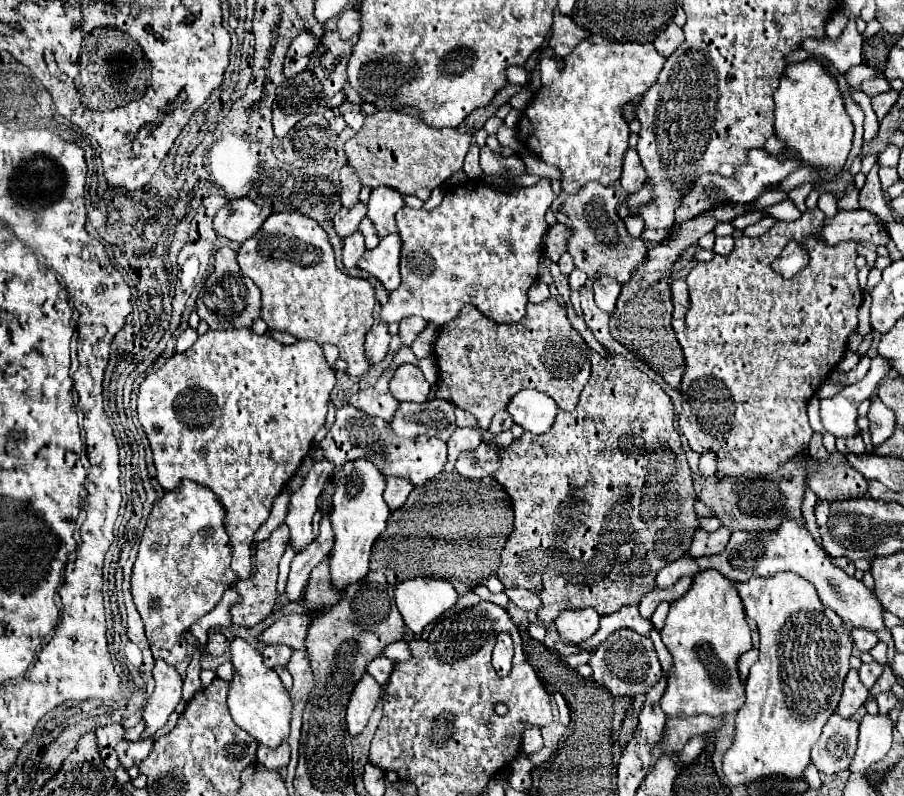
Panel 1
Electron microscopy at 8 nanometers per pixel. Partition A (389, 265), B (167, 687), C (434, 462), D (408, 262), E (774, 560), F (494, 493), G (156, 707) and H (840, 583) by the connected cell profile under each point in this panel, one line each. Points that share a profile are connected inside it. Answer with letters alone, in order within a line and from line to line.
A
B G
C
D
E H
F

